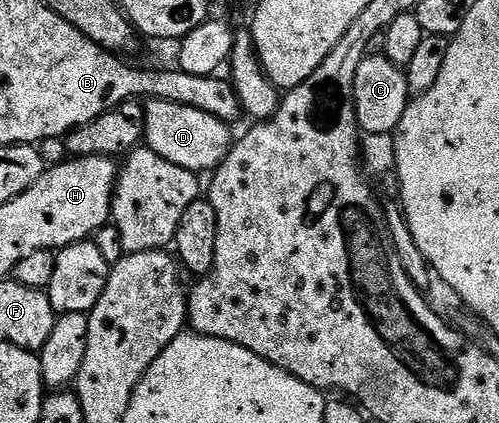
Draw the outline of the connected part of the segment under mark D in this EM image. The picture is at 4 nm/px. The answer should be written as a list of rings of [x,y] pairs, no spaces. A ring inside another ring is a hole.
[[[147,99],[143,108],[145,113],[145,143],[154,153],[160,154],[165,161],[171,161],[182,169],[196,173],[214,172],[231,151],[233,142],[232,128],[201,109],[181,105],[164,99]]]

